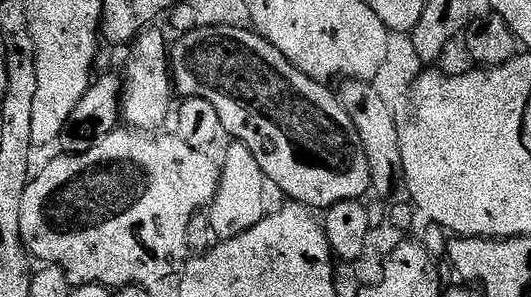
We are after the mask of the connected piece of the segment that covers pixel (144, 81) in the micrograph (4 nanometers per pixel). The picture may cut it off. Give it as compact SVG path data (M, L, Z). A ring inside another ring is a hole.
M147 28L134 39L129 47L130 59L122 78L122 104L120 118L127 127L143 132L163 129L166 117L171 117L176 106L176 91L172 77L172 50L158 28ZM175 98L175 102L174 102Z

